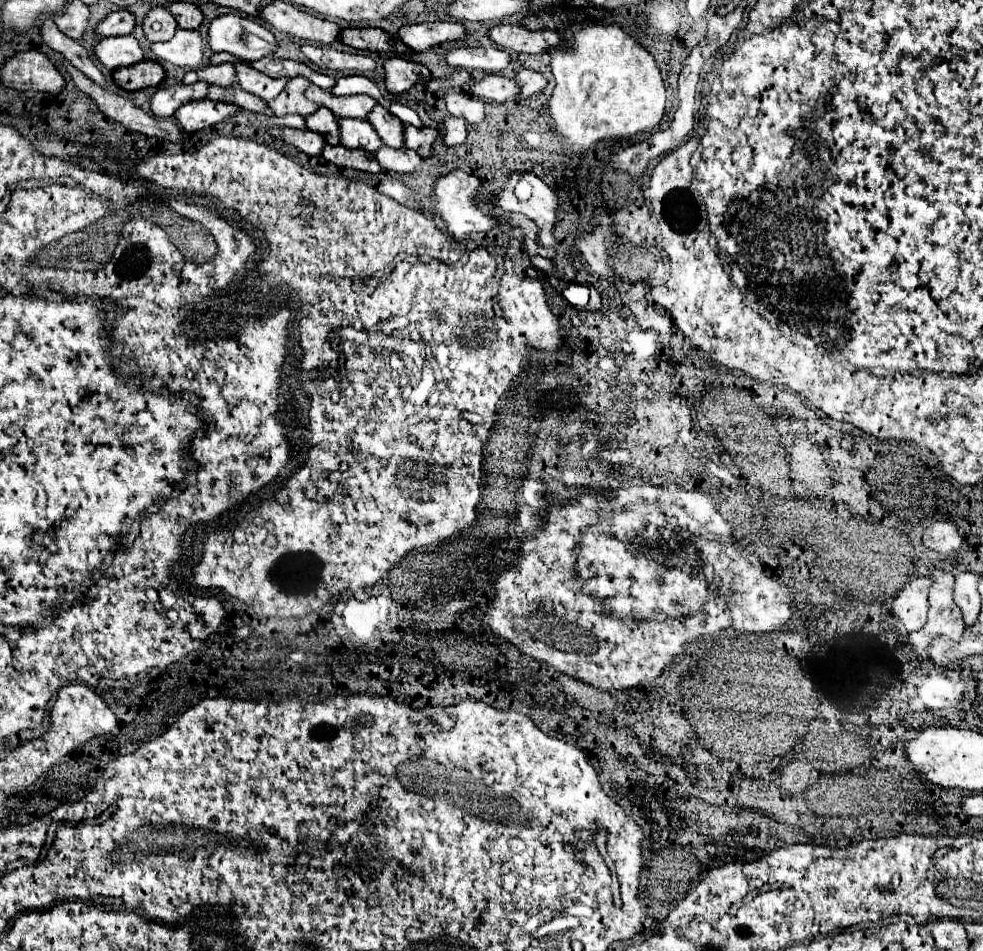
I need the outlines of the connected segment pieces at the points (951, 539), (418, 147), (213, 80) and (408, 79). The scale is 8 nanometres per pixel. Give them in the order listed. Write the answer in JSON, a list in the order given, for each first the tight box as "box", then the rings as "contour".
[{"box":[921,521,962,551],"contour":[[[933,521],[921,537],[921,545],[931,551],[957,550],[962,542],[961,535],[951,521]]]},{"box":[405,125,439,157],"contour":[[[405,125],[405,147],[417,151],[421,157],[429,157],[437,135],[439,135],[439,131],[431,129],[431,127],[417,129],[413,125]]]},{"box":[197,63,235,87],"contour":[[[229,63],[209,65],[209,67],[203,67],[203,69],[197,69],[197,75],[199,75],[201,81],[211,83],[211,85],[221,85],[221,87],[235,85],[235,79],[233,79],[233,65],[229,65]]]},{"box":[383,57,429,93],"contour":[[[391,57],[383,65],[385,87],[389,93],[403,93],[415,85],[417,79],[429,79],[429,71],[423,65],[405,61],[401,57]]]}]

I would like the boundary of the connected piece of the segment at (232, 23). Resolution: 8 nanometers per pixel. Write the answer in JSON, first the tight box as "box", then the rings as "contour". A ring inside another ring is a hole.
{"box":[209,15,277,61],"contour":[[[219,15],[215,17],[211,23],[209,23],[209,47],[213,51],[227,51],[243,61],[257,61],[261,57],[267,57],[267,55],[273,55],[275,49],[277,49],[277,43],[275,43],[275,37],[273,33],[255,23],[253,19],[247,19],[247,17],[239,17],[239,15]],[[243,35],[257,35],[265,47],[261,49],[249,49],[245,45],[245,41],[241,39]]]}

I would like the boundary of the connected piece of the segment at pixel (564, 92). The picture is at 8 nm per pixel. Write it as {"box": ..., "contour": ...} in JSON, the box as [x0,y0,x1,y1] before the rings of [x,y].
{"box":[549,23,663,151],"contour":[[[592,23],[575,31],[569,45],[553,51],[551,73],[557,85],[549,99],[549,111],[573,151],[587,151],[603,139],[653,129],[663,117],[661,71],[653,55],[617,24]]]}

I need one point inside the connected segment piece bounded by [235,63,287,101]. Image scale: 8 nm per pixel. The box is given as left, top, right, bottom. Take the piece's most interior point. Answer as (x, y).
(259, 84)

